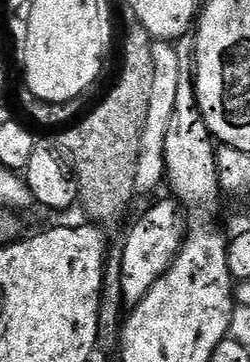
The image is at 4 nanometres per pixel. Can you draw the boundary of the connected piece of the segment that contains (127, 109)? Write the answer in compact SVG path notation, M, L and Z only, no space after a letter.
M130 16L127 19L118 83L94 111L91 109L69 128L63 129L60 138L60 144L69 152L78 173L80 206L98 224L112 221L134 198L134 189L138 186L138 161L142 158L142 137L146 134L146 121L154 102L154 81L158 78L158 70L154 67L155 39L137 18Z

